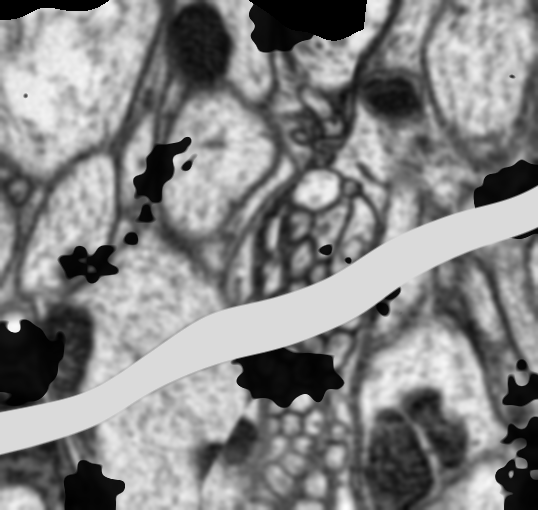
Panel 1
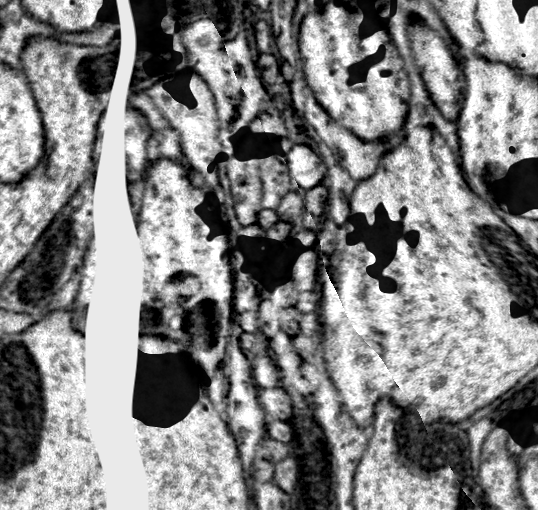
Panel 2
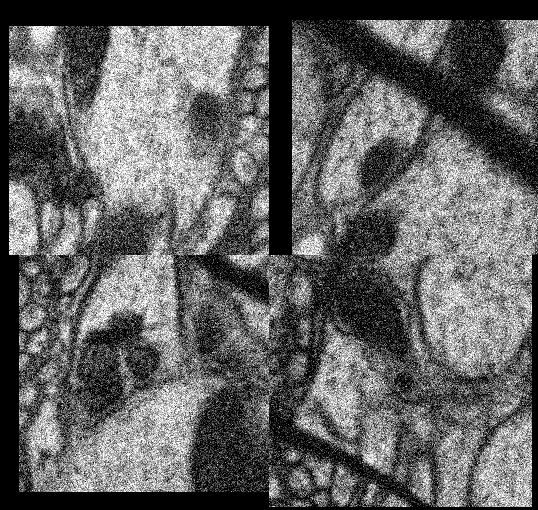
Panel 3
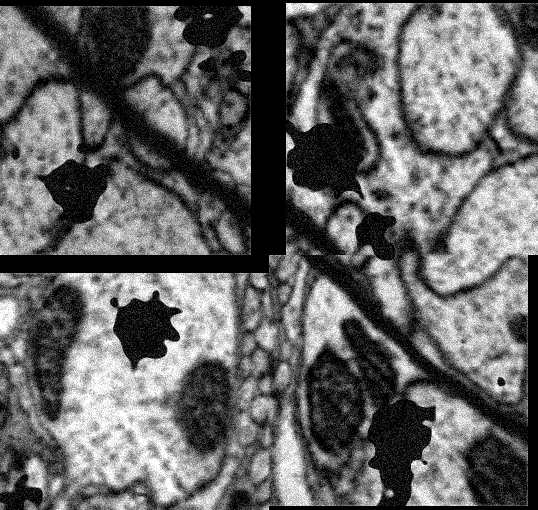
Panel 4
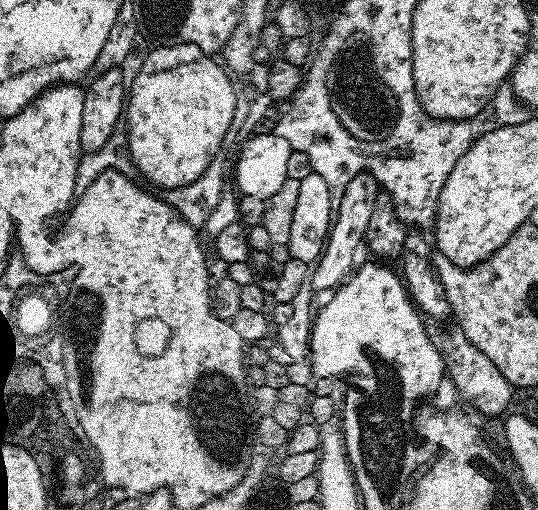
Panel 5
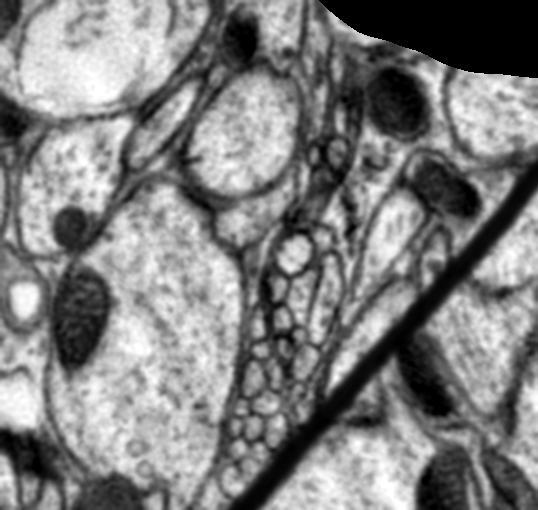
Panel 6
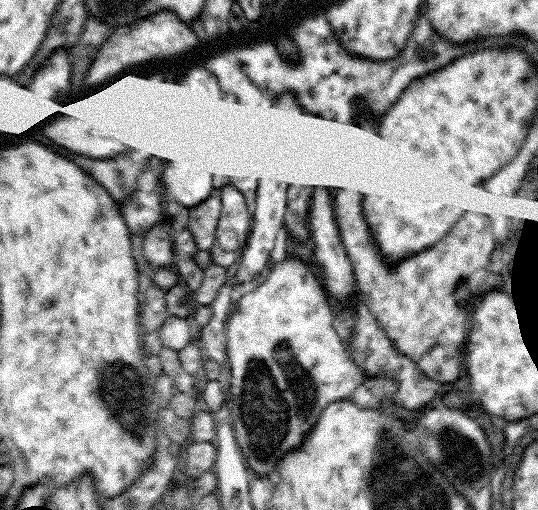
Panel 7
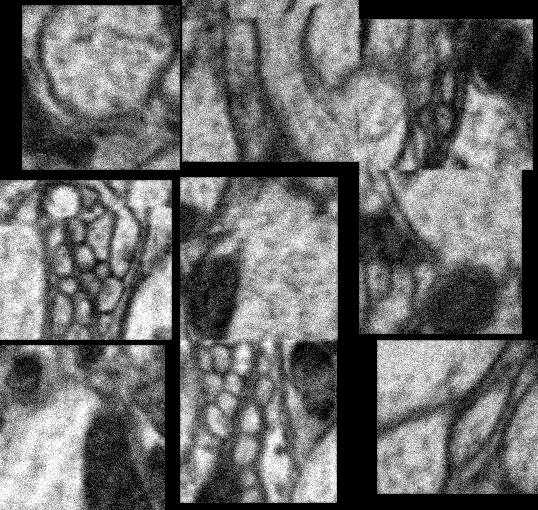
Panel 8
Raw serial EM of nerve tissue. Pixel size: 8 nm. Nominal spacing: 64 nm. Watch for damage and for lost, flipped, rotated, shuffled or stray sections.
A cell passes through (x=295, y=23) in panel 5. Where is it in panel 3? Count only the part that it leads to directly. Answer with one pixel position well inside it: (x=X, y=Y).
(x=302, y=291)

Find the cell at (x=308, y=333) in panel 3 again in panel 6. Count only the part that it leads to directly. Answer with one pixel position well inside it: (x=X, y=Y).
(x=340, y=112)

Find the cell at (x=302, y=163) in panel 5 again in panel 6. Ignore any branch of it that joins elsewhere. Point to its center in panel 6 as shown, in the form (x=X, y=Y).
(x=324, y=240)

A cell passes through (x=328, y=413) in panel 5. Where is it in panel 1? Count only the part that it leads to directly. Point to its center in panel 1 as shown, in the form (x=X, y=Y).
(x=336, y=456)

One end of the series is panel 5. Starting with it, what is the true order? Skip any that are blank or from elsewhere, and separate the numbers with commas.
5, 4, 7, 1, 3, 8, 2, 6

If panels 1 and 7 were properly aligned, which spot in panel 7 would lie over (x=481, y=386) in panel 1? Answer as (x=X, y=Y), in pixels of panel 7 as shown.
(x=330, y=330)

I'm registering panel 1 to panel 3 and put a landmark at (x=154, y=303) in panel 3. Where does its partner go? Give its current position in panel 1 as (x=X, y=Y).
(x=454, y=375)

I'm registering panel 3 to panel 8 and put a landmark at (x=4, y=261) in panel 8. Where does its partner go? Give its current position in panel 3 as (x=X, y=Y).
(x=503, y=220)

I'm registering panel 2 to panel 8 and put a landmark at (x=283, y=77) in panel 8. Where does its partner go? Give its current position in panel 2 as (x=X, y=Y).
(x=60, y=185)

